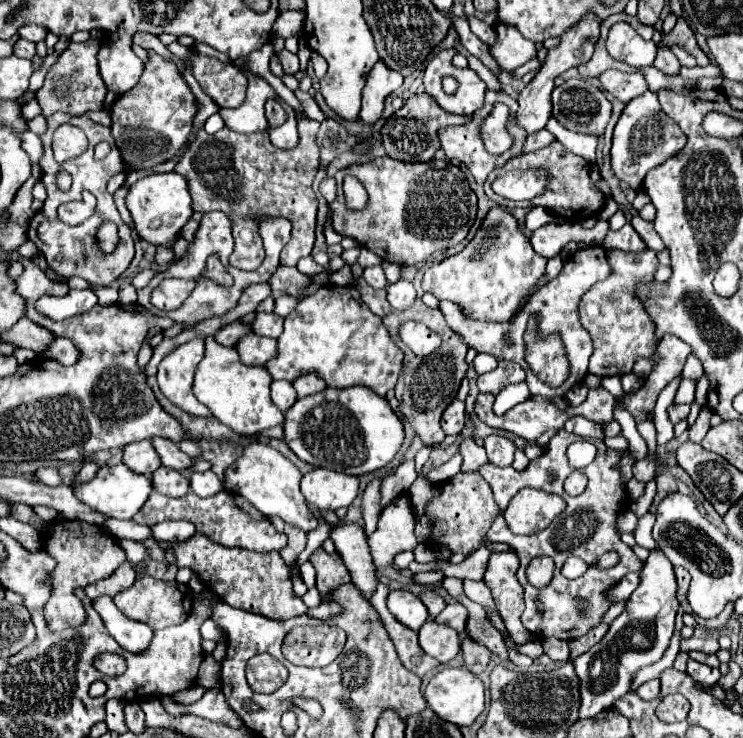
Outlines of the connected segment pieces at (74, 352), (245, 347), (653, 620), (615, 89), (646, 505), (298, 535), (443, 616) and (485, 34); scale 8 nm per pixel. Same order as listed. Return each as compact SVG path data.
M56 337L52 347L48 351L36 353L37 358L54 359L62 365L74 365L78 363L78 347L64 337Z
M248 333L242 339L238 339L234 349L238 351L242 363L246 363L246 365L264 365L276 351L276 339L266 339L266 337Z
M652 549L642 567L642 581L630 595L624 613L610 623L610 631L598 645L572 661L580 679L580 719L594 717L612 707L614 699L632 691L630 685L636 671L656 663L664 655L674 633L674 617L678 609L676 577L672 569L674 567L666 555L660 549Z
M604 71L600 77L600 83L602 87L620 103L628 103L630 99L634 97L640 97L640 93L646 93L648 91L648 83L646 83L646 77L642 71L636 71L636 73L622 73L622 71Z
M653 479L650 483L646 484L646 491L644 491L644 495L642 495L640 499L636 499L636 501L632 501L632 503L630 503L630 511L632 511L636 517L642 517L642 515L646 515L646 513L650 511L652 503L654 503L656 490L656 482L655 479Z
M270 517L270 521L274 523L274 527L276 527L278 531L286 531L288 545L280 551L280 555L282 555L282 559L286 561L286 565L290 565L290 563L304 551L304 547L306 547L306 533L304 533L302 529L296 529L296 527L284 523L284 521L278 519L278 517Z
M460 603L446 605L446 607L436 615L434 621L452 627L452 629L456 629L458 633L464 633L464 627L466 627L466 609L464 609Z
M472 17L472 19L468 19L468 21L470 21L470 29L472 29L472 33L474 33L482 43L486 43L486 45L494 43L494 39L496 39L496 31L494 31L492 25L488 25L488 23L484 23L484 21L476 19L476 17Z

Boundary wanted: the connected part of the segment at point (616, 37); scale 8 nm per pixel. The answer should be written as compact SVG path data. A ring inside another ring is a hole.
M616 23L610 27L606 49L614 59L624 61L636 69L650 67L656 55L654 42L644 40L628 23Z

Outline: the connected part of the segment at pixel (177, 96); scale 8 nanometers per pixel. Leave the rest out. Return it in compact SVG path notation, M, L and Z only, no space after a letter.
M150 51L150 61L144 67L140 83L112 105L112 137L122 151L122 161L128 173L150 169L172 161L178 151L186 149L196 107L188 83L180 77L176 65Z

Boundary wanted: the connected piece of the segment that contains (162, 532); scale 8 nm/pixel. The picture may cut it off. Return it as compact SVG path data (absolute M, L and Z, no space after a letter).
M166 521L152 527L154 539L164 539L170 543L180 543L182 539L190 539L190 535L196 533L195 525L190 521Z

